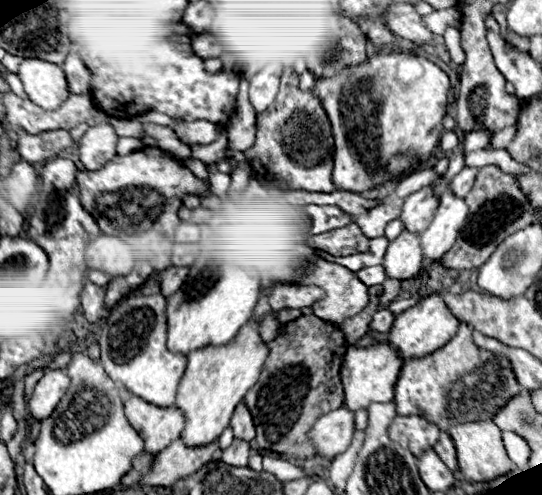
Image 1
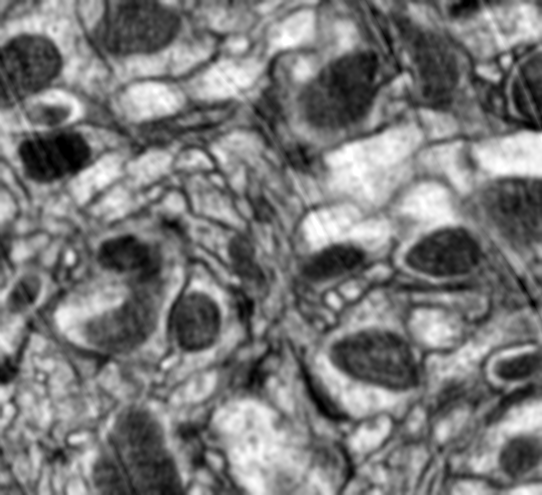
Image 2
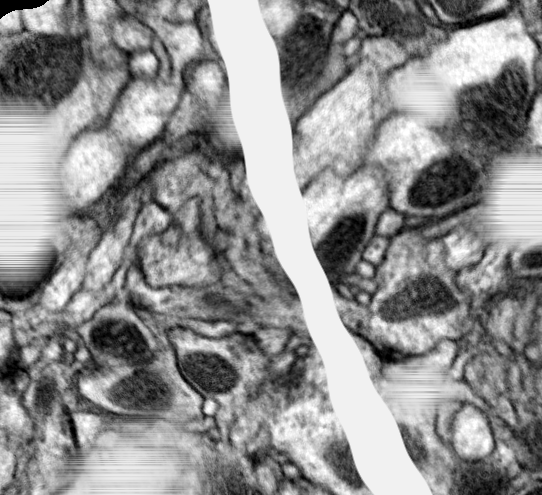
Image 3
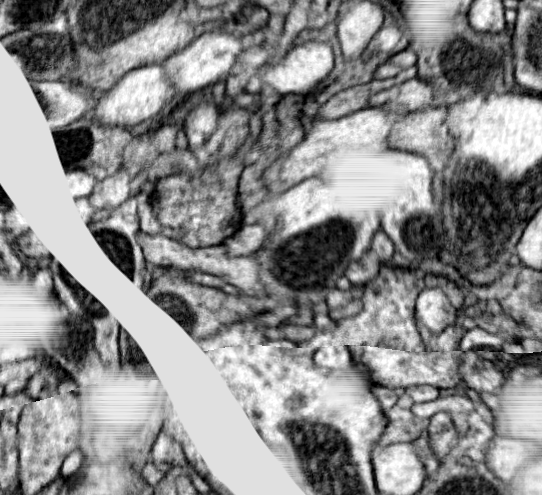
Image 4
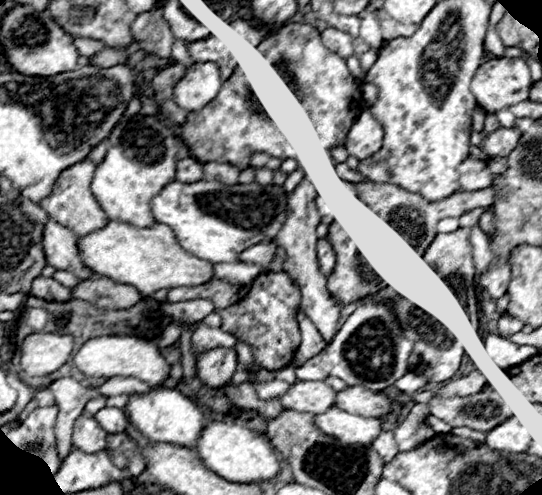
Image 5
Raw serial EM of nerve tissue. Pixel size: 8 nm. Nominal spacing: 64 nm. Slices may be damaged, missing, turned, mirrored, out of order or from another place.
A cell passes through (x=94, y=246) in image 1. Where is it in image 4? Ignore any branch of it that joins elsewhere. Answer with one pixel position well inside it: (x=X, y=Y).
(x=434, y=309)

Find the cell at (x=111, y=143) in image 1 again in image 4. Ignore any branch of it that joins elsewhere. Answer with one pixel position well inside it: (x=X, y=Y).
(x=420, y=393)

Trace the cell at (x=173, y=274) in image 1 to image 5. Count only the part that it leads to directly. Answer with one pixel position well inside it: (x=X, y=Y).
(x=188, y=169)

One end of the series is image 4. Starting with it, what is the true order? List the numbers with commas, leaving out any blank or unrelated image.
4, 5, 3, 2, 1

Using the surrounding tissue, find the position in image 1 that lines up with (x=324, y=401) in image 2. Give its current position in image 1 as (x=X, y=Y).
(x=157, y=152)

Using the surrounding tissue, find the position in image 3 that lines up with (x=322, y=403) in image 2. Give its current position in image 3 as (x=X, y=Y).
(x=388, y=355)

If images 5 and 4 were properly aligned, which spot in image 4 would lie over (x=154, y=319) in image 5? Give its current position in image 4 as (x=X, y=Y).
(x=295, y=111)

